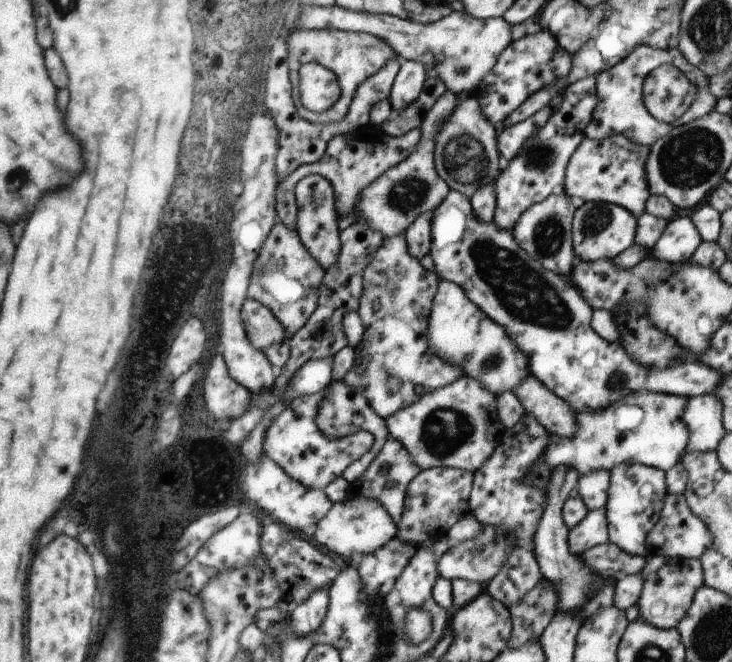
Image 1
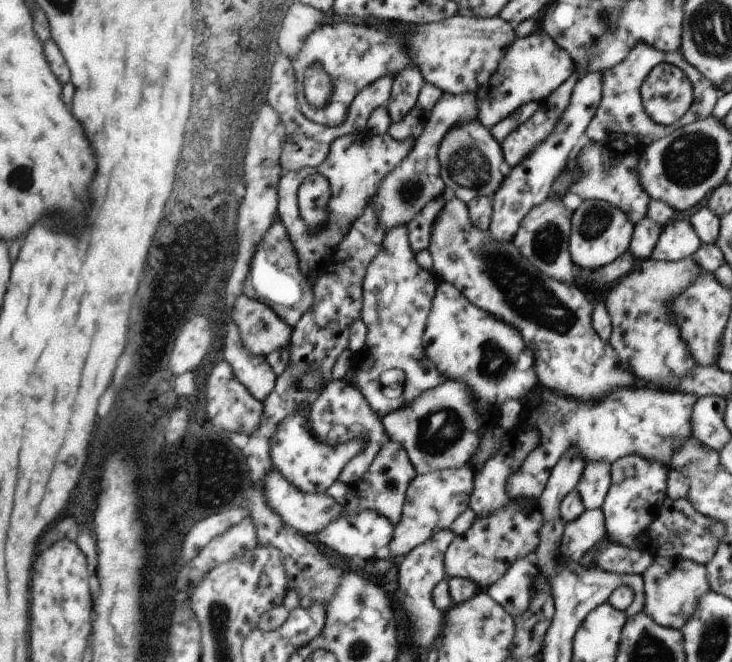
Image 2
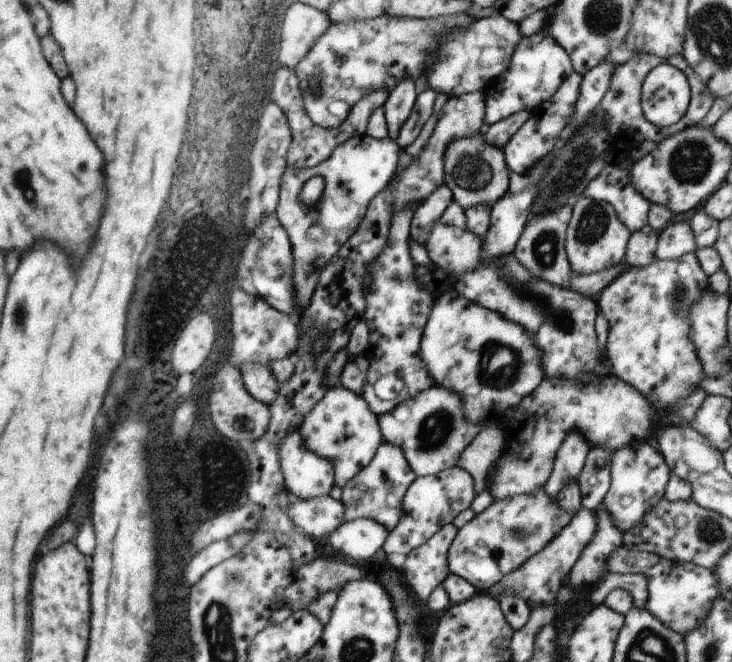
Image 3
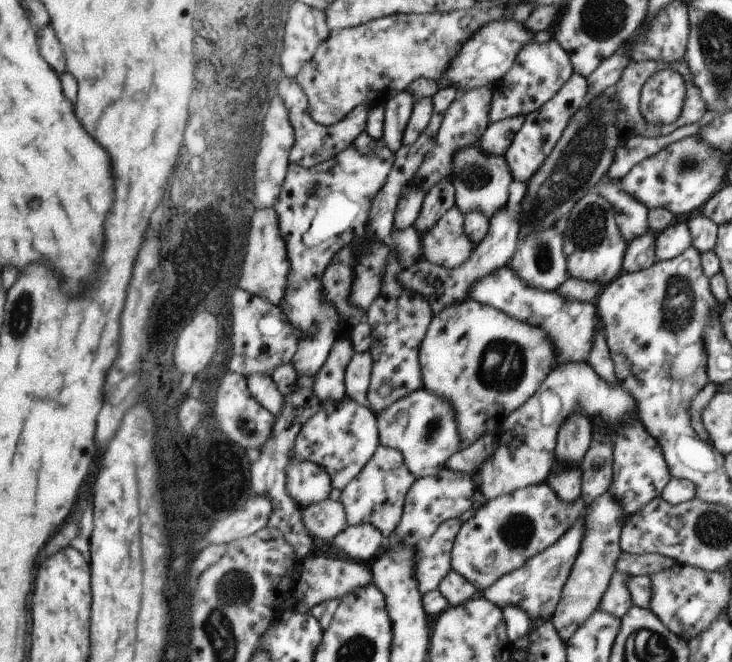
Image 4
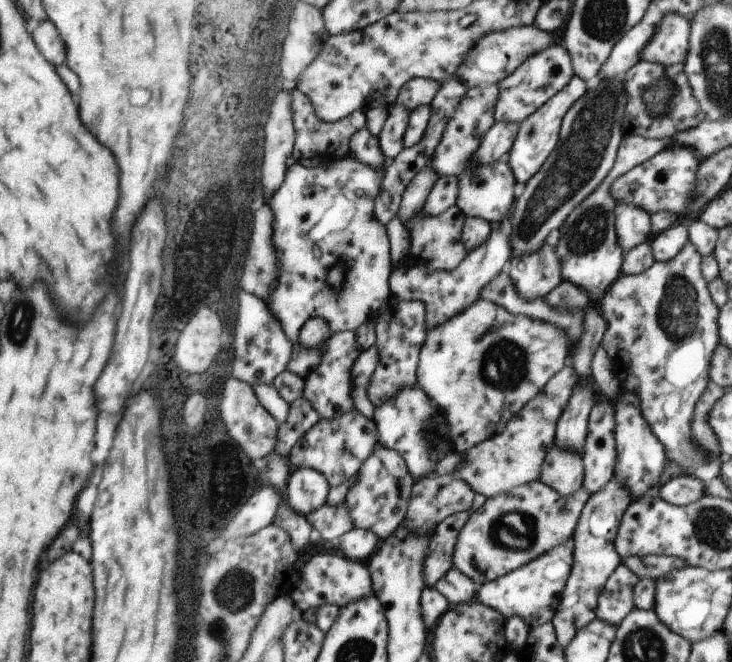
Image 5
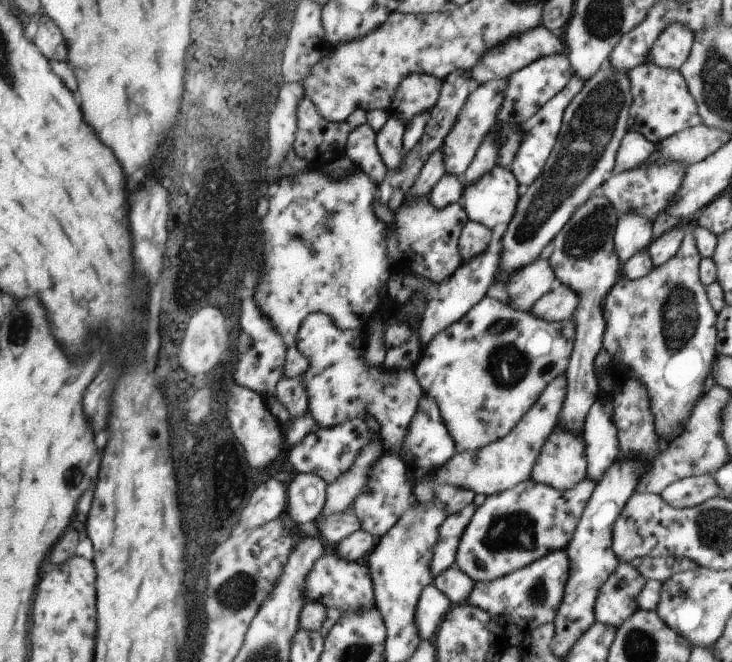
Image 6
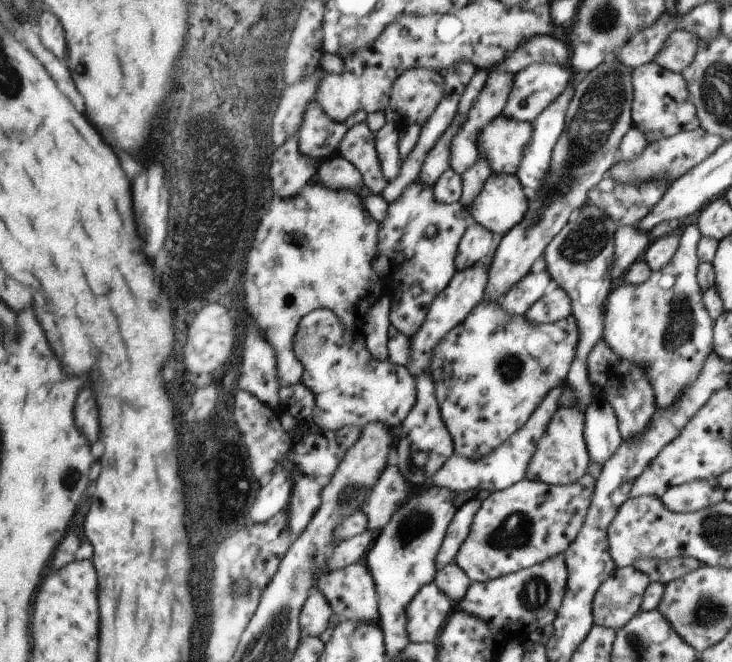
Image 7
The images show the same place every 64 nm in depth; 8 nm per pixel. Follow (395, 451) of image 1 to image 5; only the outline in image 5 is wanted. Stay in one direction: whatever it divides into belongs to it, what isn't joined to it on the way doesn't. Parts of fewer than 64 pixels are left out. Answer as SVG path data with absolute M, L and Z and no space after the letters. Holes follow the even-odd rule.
M375 446L373 454L361 464L355 480L351 482L353 486L347 490L343 506L353 520L353 528L371 530L379 536L381 542L385 542L405 520L405 512L411 500L411 486L415 484L415 478L407 470L405 460L395 450Z

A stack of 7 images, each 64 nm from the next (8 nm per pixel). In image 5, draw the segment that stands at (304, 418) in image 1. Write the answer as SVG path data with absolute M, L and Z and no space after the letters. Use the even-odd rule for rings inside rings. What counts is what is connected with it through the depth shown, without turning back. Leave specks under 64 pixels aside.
M291 468L283 498L295 508L295 512L307 516L329 500L329 492L331 484L325 474L313 468Z

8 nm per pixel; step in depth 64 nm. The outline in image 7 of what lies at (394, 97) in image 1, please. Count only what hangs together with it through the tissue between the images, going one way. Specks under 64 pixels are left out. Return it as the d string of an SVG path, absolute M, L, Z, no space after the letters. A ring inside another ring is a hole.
M387 124L375 134L375 138L379 140L379 160L381 160L381 168L383 168L383 174L387 180L393 180L397 178L399 174L399 168L403 164L401 160L401 152L399 152L399 134L401 130L395 126L395 124Z

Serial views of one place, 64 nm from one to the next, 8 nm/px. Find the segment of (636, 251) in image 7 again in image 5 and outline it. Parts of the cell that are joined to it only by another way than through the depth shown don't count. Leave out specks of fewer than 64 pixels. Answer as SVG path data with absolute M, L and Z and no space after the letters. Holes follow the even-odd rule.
M615 200L615 228L625 252L651 240L651 216L643 208Z

